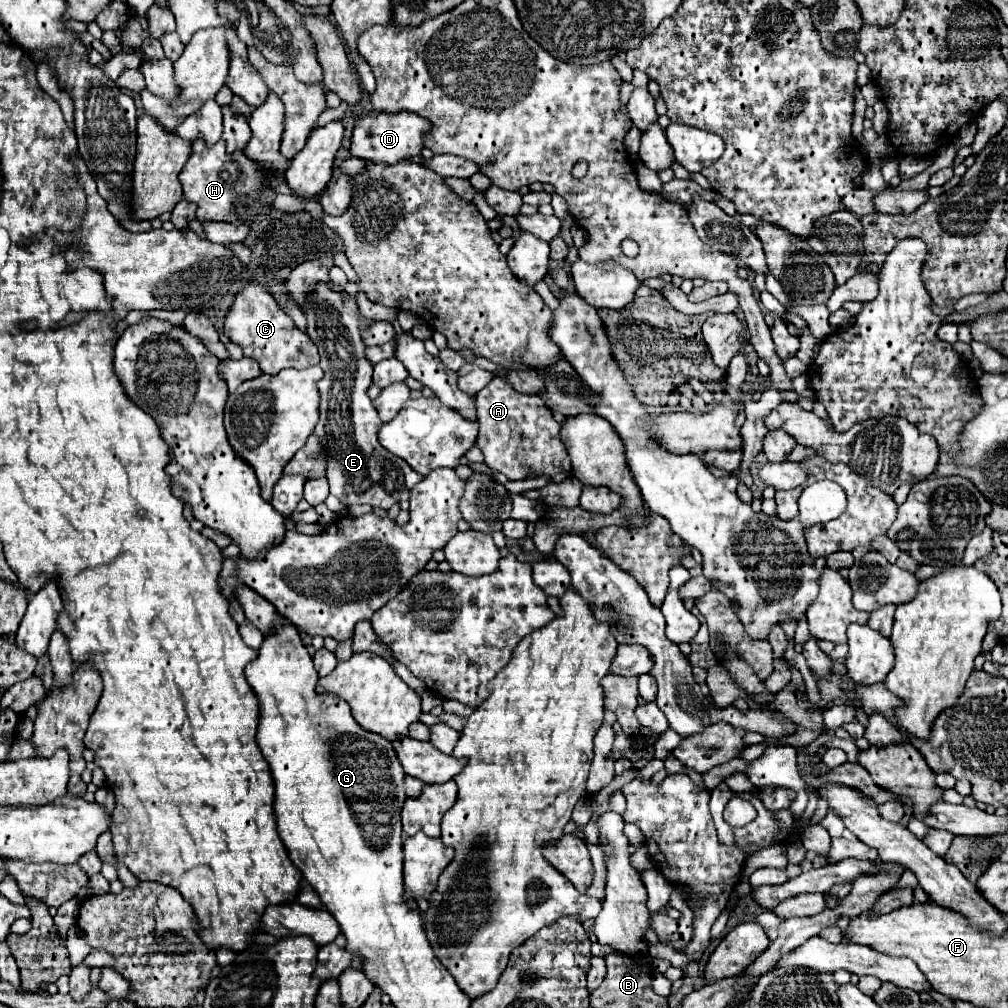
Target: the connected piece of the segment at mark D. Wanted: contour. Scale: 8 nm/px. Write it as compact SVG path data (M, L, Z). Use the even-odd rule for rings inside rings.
M370 112L362 116L352 132L352 146L350 152L352 156L364 158L364 160L374 160L374 162L384 162L384 164L398 164L400 160L408 160L414 156L420 156L424 148L424 136L426 132L432 130L432 124L412 112Z

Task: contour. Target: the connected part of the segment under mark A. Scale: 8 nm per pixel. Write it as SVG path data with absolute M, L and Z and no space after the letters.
M494 376L492 382L476 394L476 408L480 424L476 446L492 470L506 474L510 480L522 480L530 470L538 476L548 474L552 482L562 482L570 476L570 458L558 436L560 424L542 400L526 400L500 376Z

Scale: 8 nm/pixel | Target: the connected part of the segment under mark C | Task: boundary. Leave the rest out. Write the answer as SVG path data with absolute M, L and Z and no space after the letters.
M256 282L244 284L244 288L234 296L234 302L224 316L224 332L232 342L242 346L244 356L258 360L266 374L278 374L282 368L308 368L320 360L318 348L306 332L296 328L292 318L278 306L272 294Z

